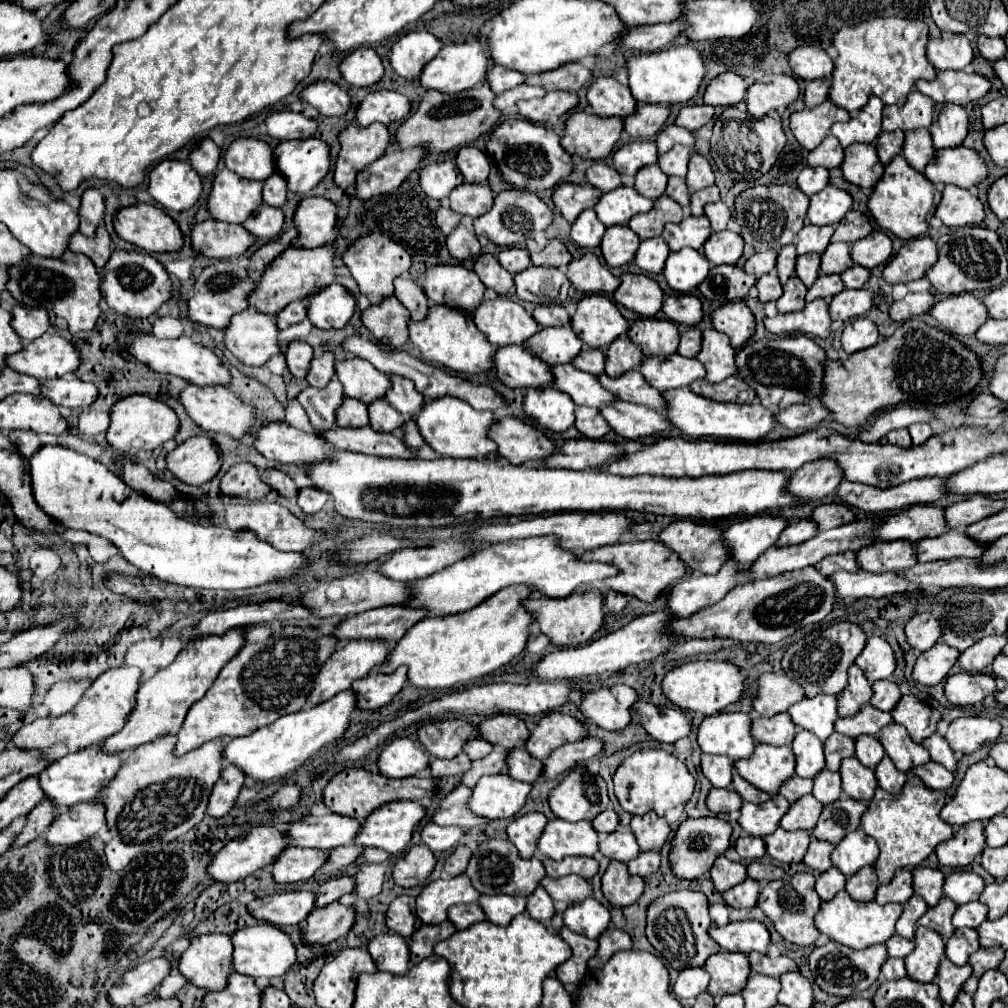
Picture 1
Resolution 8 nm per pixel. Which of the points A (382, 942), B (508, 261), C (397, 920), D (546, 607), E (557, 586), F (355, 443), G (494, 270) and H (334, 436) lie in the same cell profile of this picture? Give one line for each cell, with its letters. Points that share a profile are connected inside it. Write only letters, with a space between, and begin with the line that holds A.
A
B
C
D
E
F H
G

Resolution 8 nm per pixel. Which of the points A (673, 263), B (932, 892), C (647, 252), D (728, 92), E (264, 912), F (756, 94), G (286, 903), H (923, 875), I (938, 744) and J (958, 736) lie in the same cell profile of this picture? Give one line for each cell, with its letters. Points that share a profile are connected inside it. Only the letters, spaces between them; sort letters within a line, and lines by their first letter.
A
B H
C
D
E G
F
I
J

